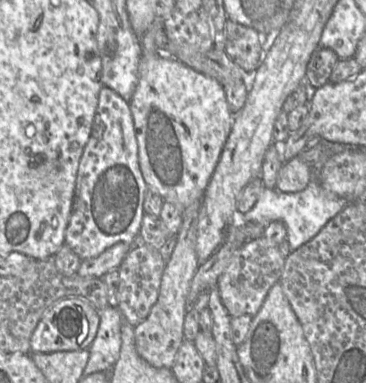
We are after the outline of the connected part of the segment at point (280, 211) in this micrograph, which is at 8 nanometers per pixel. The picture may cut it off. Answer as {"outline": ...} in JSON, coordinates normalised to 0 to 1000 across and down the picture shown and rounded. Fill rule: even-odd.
{"outline":[[[858,460],[842,486],[817,501],[779,504],[754,491],[721,488],[694,540],[653,561],[653,580],[699,587],[730,587],[746,577],[773,580],[784,598],[781,624],[801,658],[861,619],[891,582],[951,533],[948,522],[893,504]]]}

